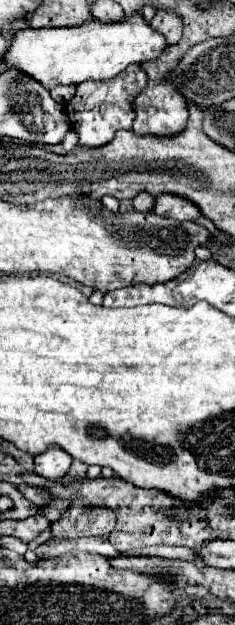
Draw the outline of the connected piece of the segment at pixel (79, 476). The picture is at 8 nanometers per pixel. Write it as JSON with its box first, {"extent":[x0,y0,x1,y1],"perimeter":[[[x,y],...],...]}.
{"extent":[62,461,88,485],"perimeter":[[[74,461],[62,483],[64,483],[64,485],[70,485],[70,483],[74,483],[74,481],[86,479],[86,469],[88,469],[88,465],[84,465],[82,461]]]}

